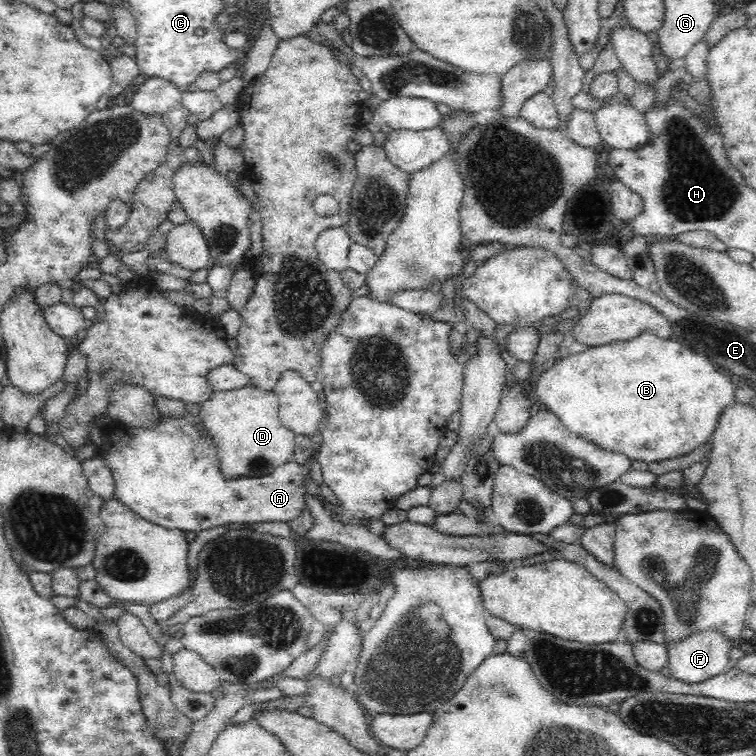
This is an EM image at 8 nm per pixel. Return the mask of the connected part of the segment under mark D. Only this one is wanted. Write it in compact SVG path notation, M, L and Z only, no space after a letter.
M250 385L229 391L213 392L206 402L199 405L201 421L208 429L208 436L212 439L212 445L220 463L220 471L225 478L264 478L277 466L286 464L293 458L295 436L288 427L283 425L278 411L279 398L276 393Z

